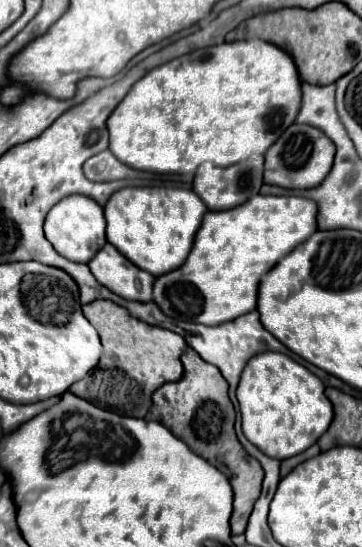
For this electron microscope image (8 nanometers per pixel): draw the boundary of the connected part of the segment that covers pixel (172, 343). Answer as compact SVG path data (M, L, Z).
M95 300L91 304L85 304L83 314L93 324L93 328L101 338L103 356L95 366L95 370L89 374L85 388L71 386L69 390L103 410L121 416L143 418L151 406L151 394L165 382L177 382L175 378L163 374L169 374L171 370L179 370L179 378L183 376L183 366L179 358L187 342L175 332L133 318L129 310L109 300Z

